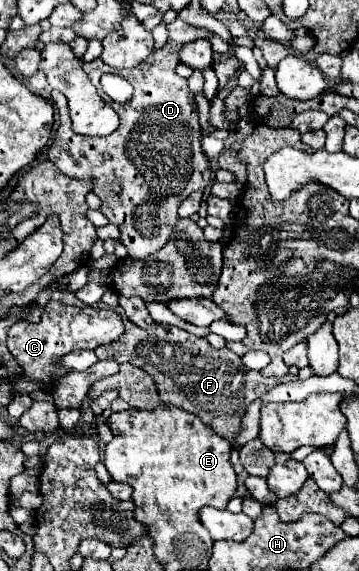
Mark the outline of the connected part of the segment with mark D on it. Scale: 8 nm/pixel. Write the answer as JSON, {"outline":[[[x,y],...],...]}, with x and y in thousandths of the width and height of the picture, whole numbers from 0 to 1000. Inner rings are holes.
{"outline":[[[493,30],[485,39],[474,39],[468,46],[468,77],[451,88],[429,88],[412,105],[401,105],[390,116],[368,119],[368,123],[329,123],[329,119],[306,119],[295,116],[279,102],[262,105],[256,112],[234,112],[234,126],[245,130],[245,137],[256,140],[256,147],[267,154],[279,154],[279,133],[306,126],[306,130],[329,130],[340,137],[351,137],[368,151],[373,151],[373,172],[357,182],[329,182],[312,179],[290,161],[279,161],[279,168],[312,182],[312,189],[329,196],[334,203],[334,221],[284,242],[240,242],[223,238],[212,231],[201,231],[201,214],[195,214],[195,200],[189,200],[189,175],[167,165],[167,161],[145,161],[145,179],[162,193],[162,224],[150,235],[145,252],[134,256],[134,277],[167,294],[167,301],[217,312],[217,315],[245,315],[256,312],[262,319],[262,340],[279,343],[284,350],[284,375],[306,385],[306,392],[329,396],[334,403],[334,424],[351,431],[357,438],[357,452],[379,452],[379,455],[401,455],[418,445],[435,445],[474,417],[485,392],[496,389],[496,361],[507,357],[507,350],[518,343],[529,343],[535,336],[557,336],[574,329],[574,322],[591,315],[591,287],[585,280],[568,273],[563,259],[557,259],[557,217],[552,217],[552,189],[546,189],[546,175],[540,175],[540,161],[524,154],[524,144],[513,137],[501,137],[485,119],[490,112],[501,112],[496,105],[496,88],[507,77],[535,74],[546,67],[579,63],[579,56],[568,49],[540,49],[529,42],[518,42],[507,33]]]}

